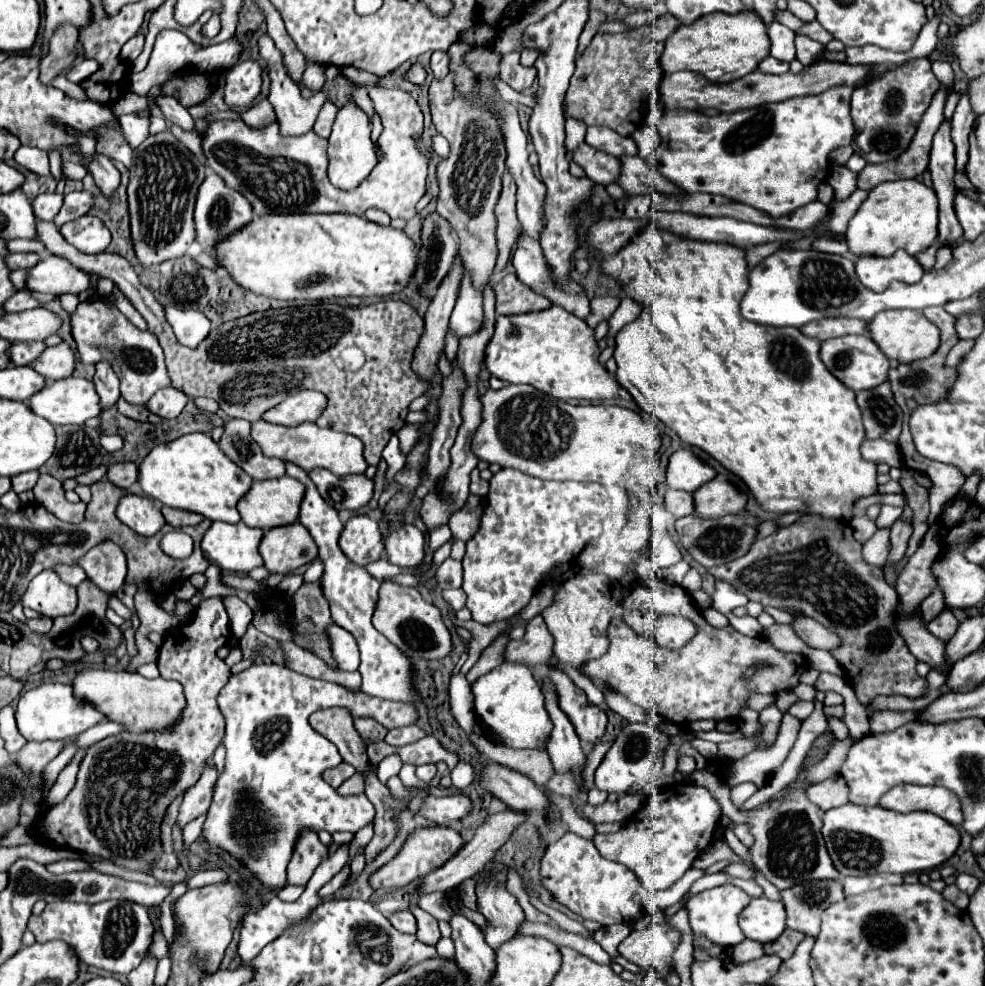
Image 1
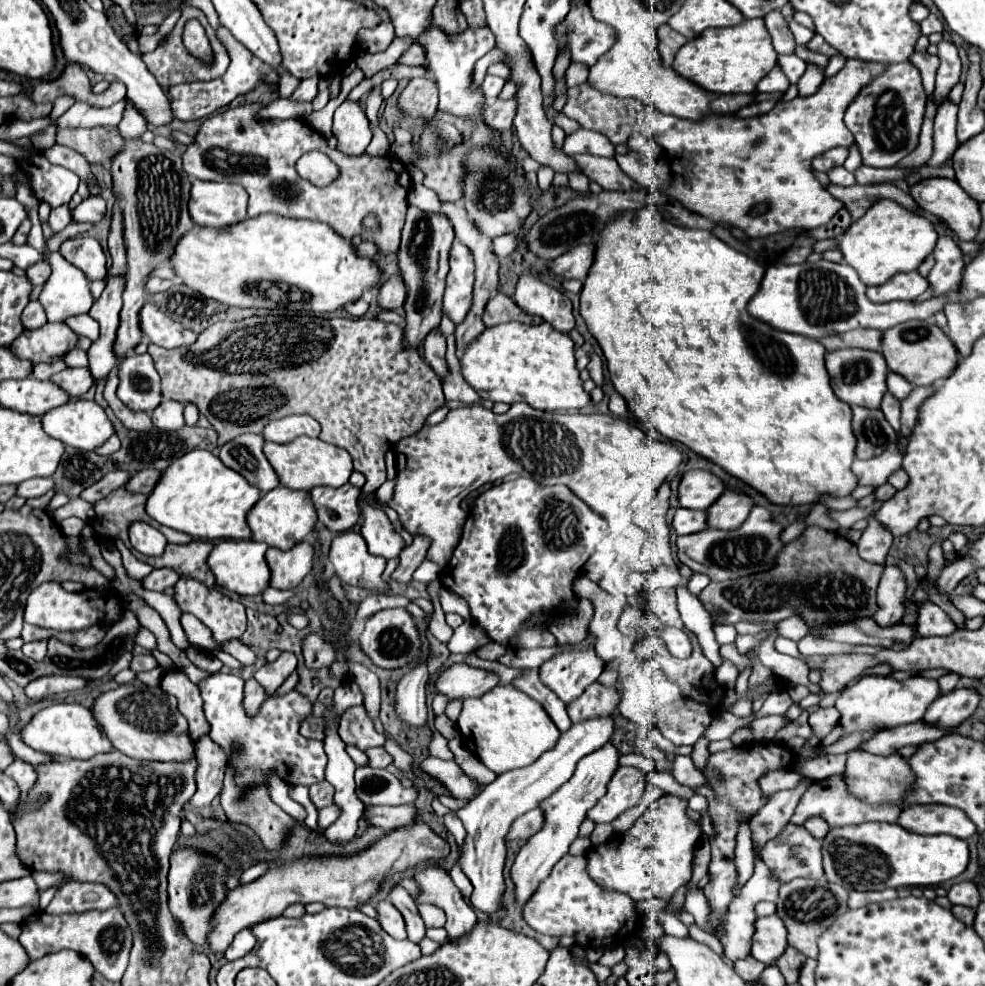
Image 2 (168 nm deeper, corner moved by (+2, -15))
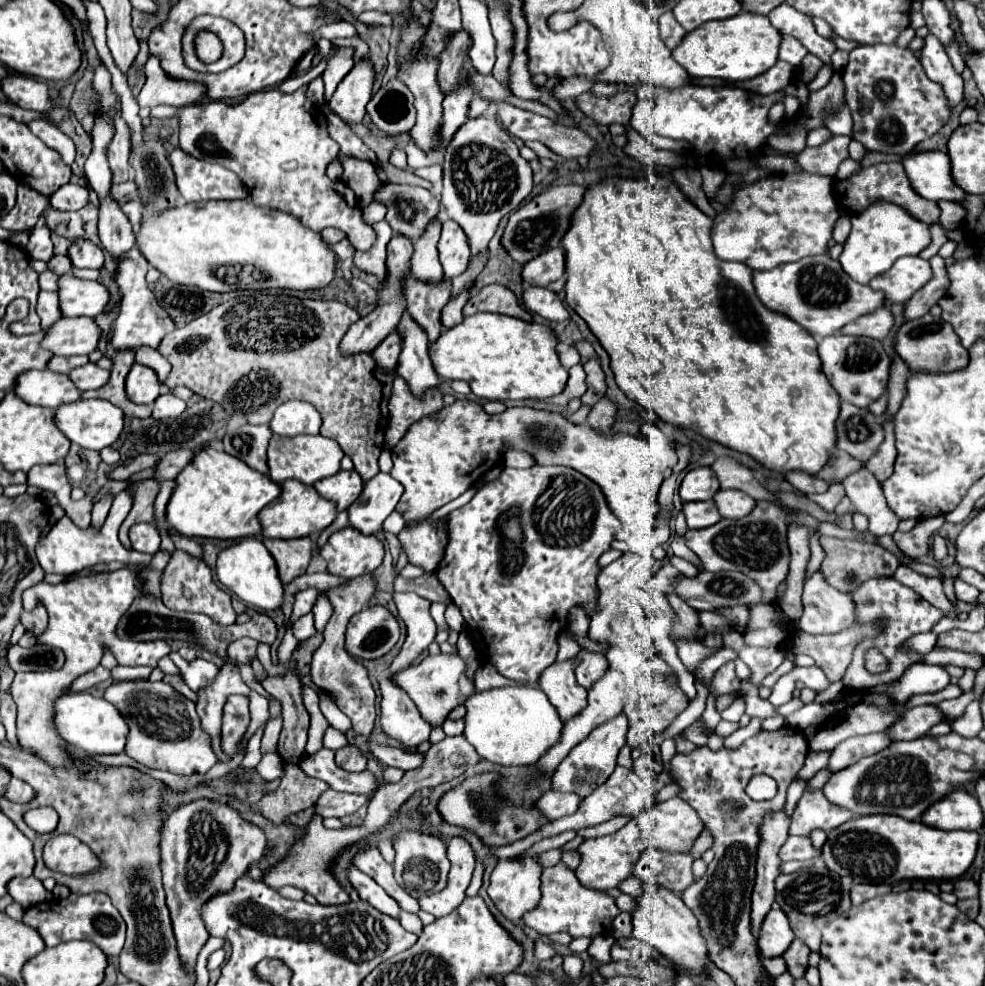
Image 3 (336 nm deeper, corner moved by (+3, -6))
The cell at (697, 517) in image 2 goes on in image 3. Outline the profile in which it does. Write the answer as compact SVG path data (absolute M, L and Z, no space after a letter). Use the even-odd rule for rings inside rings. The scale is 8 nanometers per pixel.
M713 500L709 502L689 502L683 504L683 514L687 518L687 526L691 530L701 530L717 524L721 520L721 514L717 512L717 506Z

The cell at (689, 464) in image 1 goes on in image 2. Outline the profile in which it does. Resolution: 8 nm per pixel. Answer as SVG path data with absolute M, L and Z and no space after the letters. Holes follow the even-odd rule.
M692 469L686 471L678 485L678 501L686 509L706 509L724 491L722 481L710 471Z

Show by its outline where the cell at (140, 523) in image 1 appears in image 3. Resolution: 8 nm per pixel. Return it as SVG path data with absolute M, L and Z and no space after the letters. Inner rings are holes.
M135 524L129 530L129 538L133 548L143 554L157 554L161 546L161 536L155 524Z

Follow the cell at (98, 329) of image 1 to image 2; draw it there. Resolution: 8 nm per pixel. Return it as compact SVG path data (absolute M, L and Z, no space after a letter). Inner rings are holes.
M128 355L118 365L118 399L132 411L150 413L160 405L160 375L146 355Z

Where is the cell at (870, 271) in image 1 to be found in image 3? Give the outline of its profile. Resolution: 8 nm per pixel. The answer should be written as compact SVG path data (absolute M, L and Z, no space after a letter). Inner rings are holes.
M919 256L899 258L885 274L879 274L869 282L873 290L885 294L885 304L905 304L919 288L931 278L931 266Z

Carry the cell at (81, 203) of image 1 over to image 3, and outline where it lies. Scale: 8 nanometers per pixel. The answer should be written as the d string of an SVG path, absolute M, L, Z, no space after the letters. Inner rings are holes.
M133 180L113 184L113 198L117 198L117 202L121 202L121 204L125 204L129 200L137 200L139 198L139 188Z

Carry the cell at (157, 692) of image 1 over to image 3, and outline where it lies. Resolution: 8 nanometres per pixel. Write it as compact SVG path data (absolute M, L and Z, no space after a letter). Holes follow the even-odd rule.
M147 680L115 682L105 690L105 700L113 702L129 722L129 742L125 752L133 760L179 776L207 774L209 768L217 764L211 736L201 728L195 704L179 694L171 684Z

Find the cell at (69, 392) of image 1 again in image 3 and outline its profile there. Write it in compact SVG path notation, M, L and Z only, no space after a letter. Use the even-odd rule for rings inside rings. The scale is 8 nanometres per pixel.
M77 400L55 410L55 424L71 442L79 444L81 448L103 450L119 440L125 426L125 416L121 408L113 406L107 400Z

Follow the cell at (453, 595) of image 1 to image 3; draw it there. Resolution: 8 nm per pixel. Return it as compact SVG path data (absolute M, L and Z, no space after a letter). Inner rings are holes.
M449 602L449 604L447 604L447 610L445 610L445 620L447 620L449 628L451 628L451 630L455 630L455 632L459 632L459 630L465 626L463 616L461 616L459 608L457 608L453 602Z

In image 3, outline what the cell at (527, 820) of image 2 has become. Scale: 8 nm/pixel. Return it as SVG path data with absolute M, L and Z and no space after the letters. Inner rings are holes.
M549 790L545 792L535 806L541 810L541 814L545 814L549 820L557 820L563 818L567 814L573 814L579 804L581 804L581 796L579 794L569 794L569 792L557 792L557 790Z

